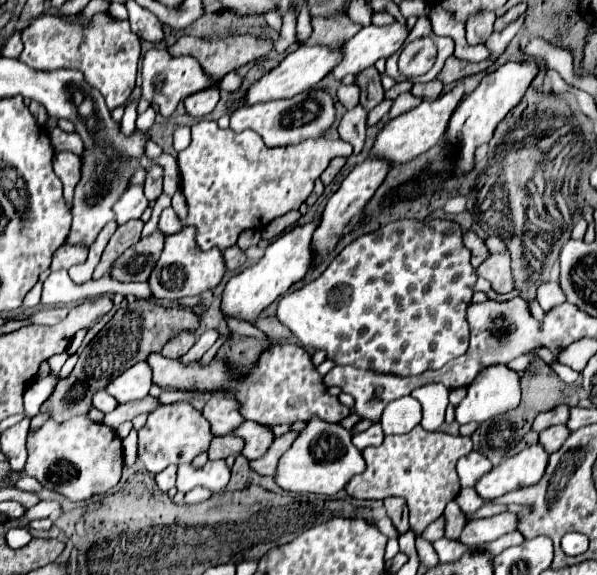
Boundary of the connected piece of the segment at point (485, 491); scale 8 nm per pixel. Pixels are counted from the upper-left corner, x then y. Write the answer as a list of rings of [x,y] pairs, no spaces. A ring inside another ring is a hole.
[[[529,446],[523,452],[503,460],[491,472],[487,472],[477,484],[475,492],[483,500],[495,500],[511,490],[533,486],[543,476],[549,454],[539,446]]]

